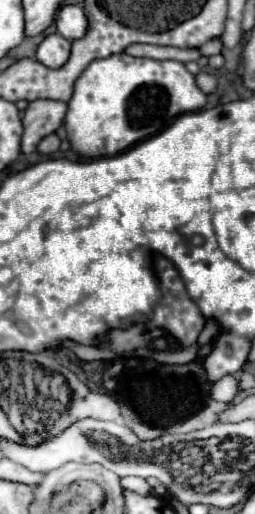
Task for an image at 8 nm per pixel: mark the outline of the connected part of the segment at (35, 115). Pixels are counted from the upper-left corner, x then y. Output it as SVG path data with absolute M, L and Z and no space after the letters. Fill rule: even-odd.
M33 100L29 102L25 116L23 116L23 138L21 138L21 152L31 154L37 144L53 134L67 112L65 102L57 100Z

